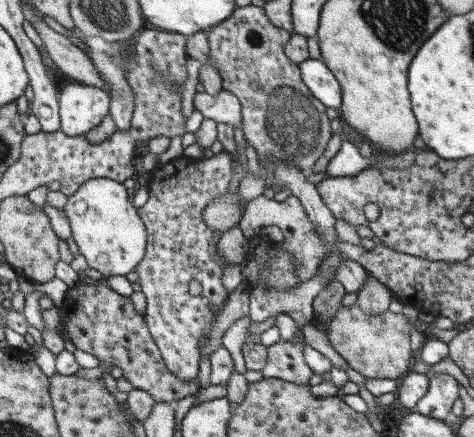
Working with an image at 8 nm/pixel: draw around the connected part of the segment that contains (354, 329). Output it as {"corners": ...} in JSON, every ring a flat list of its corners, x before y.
{"corners":[[358,303,348,308,340,305,336,316,324,322,322,332,330,340,332,347,349,363,352,369,372,379,400,380,411,369,416,355,410,346,410,321,403,314,388,310,372,316,359,308]]}

